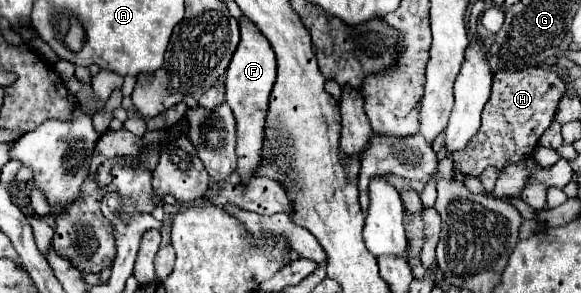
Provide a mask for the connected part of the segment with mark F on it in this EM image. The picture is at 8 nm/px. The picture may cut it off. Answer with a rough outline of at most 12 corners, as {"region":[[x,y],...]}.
{"region":[[240,17],[226,71],[242,183],[260,165],[276,57]]}

